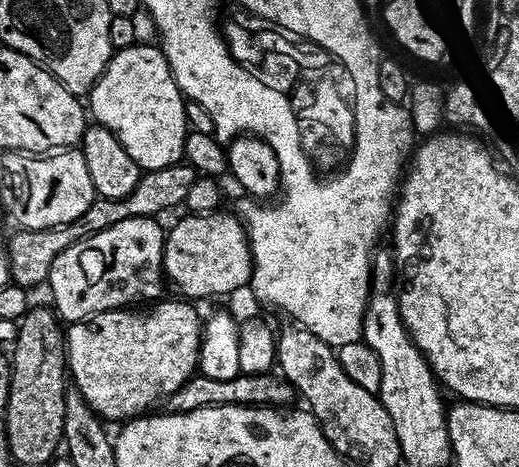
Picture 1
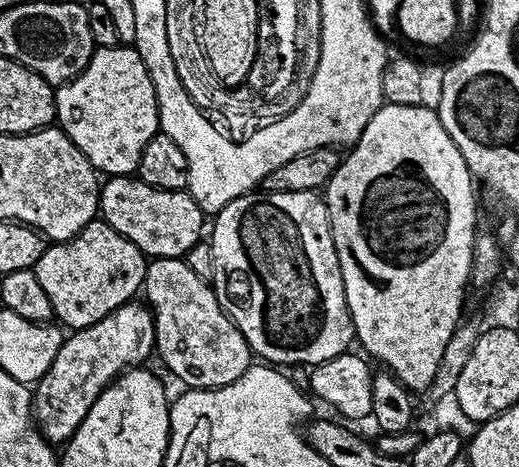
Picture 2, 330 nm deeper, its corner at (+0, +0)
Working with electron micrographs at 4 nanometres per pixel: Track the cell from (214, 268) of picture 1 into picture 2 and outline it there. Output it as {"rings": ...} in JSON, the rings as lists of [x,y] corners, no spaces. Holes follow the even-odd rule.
{"rings":[[[136,303],[123,304],[122,307],[106,314],[106,318],[65,335],[64,345],[58,350],[54,362],[50,362],[50,370],[46,370],[46,374],[34,388],[34,419],[40,432],[49,442],[67,442],[76,433],[86,414],[90,414],[90,406],[94,406],[104,389],[125,370],[143,365],[144,359],[153,355],[156,346],[156,323],[152,317],[152,309],[143,303]]]}

